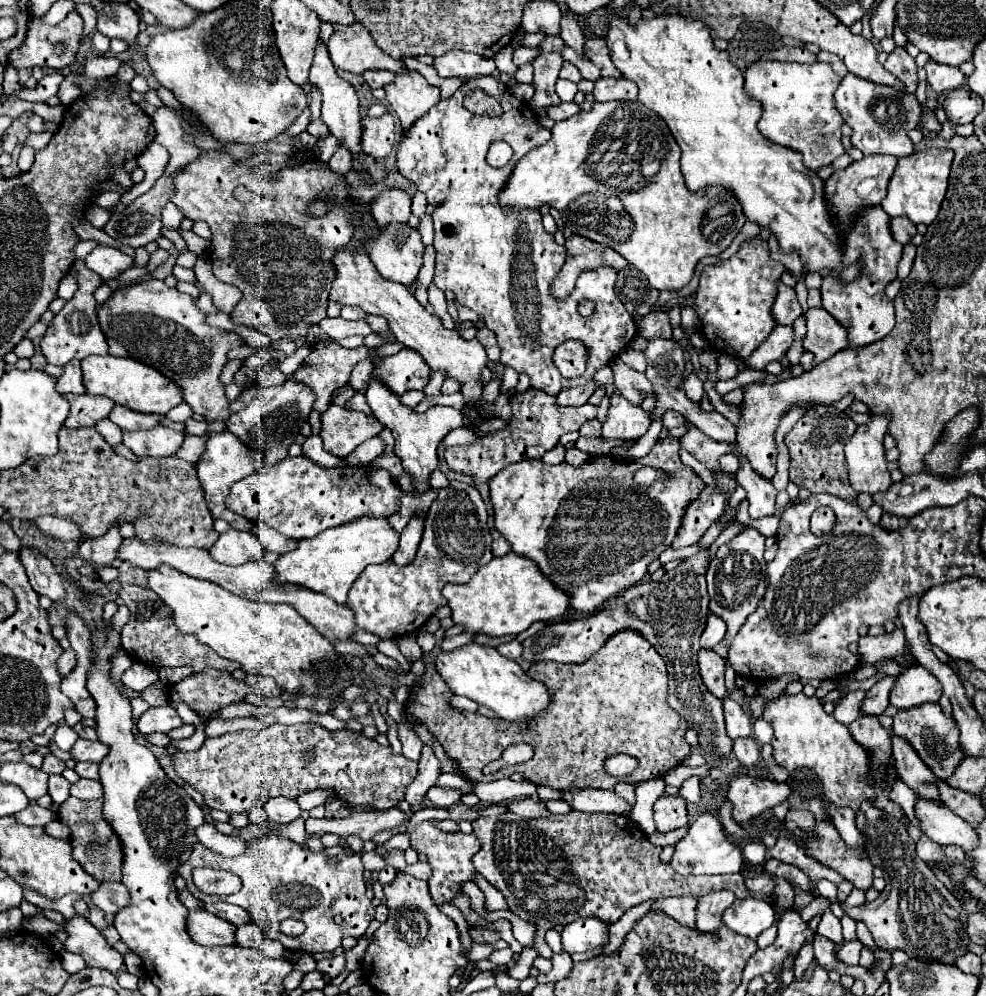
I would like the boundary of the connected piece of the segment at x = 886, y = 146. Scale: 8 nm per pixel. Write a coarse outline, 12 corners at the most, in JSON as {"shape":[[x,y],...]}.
{"shape":[[847,73],[833,97],[863,155],[913,153],[921,105]]}

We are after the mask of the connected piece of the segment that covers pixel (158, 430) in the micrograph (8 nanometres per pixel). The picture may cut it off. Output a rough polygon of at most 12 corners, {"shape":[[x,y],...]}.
{"shape":[[163,425],[123,431],[135,455],[169,457],[183,445],[183,433]]}

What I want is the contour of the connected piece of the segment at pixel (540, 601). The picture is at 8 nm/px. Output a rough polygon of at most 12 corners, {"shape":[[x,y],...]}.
{"shape":[[527,559],[443,587],[457,627],[517,635],[569,609]]}

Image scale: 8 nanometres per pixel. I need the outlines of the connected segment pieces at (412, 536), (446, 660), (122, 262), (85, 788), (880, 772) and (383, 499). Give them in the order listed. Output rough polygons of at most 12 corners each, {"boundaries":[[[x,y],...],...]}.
{"boundaries":[[[415,517],[401,533],[395,565],[409,565],[415,559],[423,517]],[[495,647],[435,657],[453,695],[511,723],[551,703],[547,687]],[[97,245],[85,267],[103,281],[133,265],[117,247]],[[79,779],[71,785],[71,797],[99,799],[99,781]],[[859,715],[849,731],[873,753],[873,777],[883,785],[891,757],[891,733],[877,715]],[[287,457],[227,505],[299,541],[399,511],[385,469]]]}

